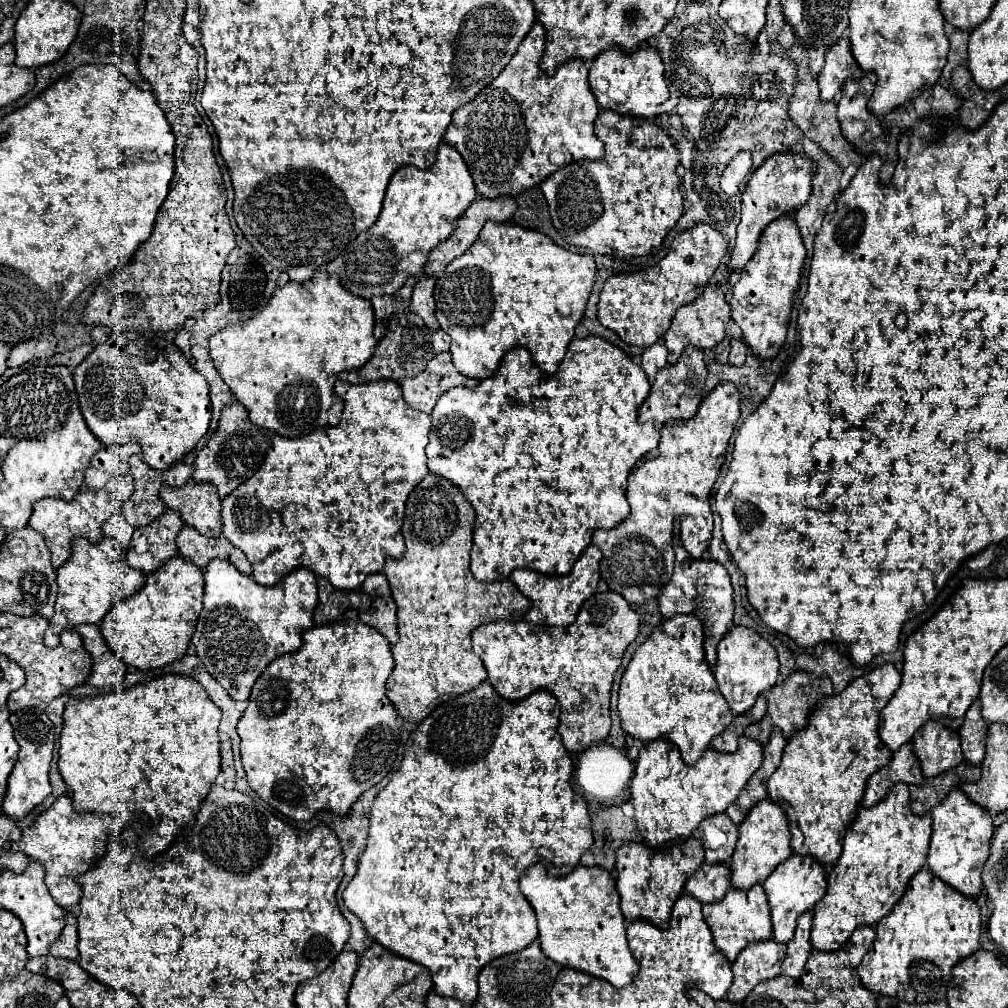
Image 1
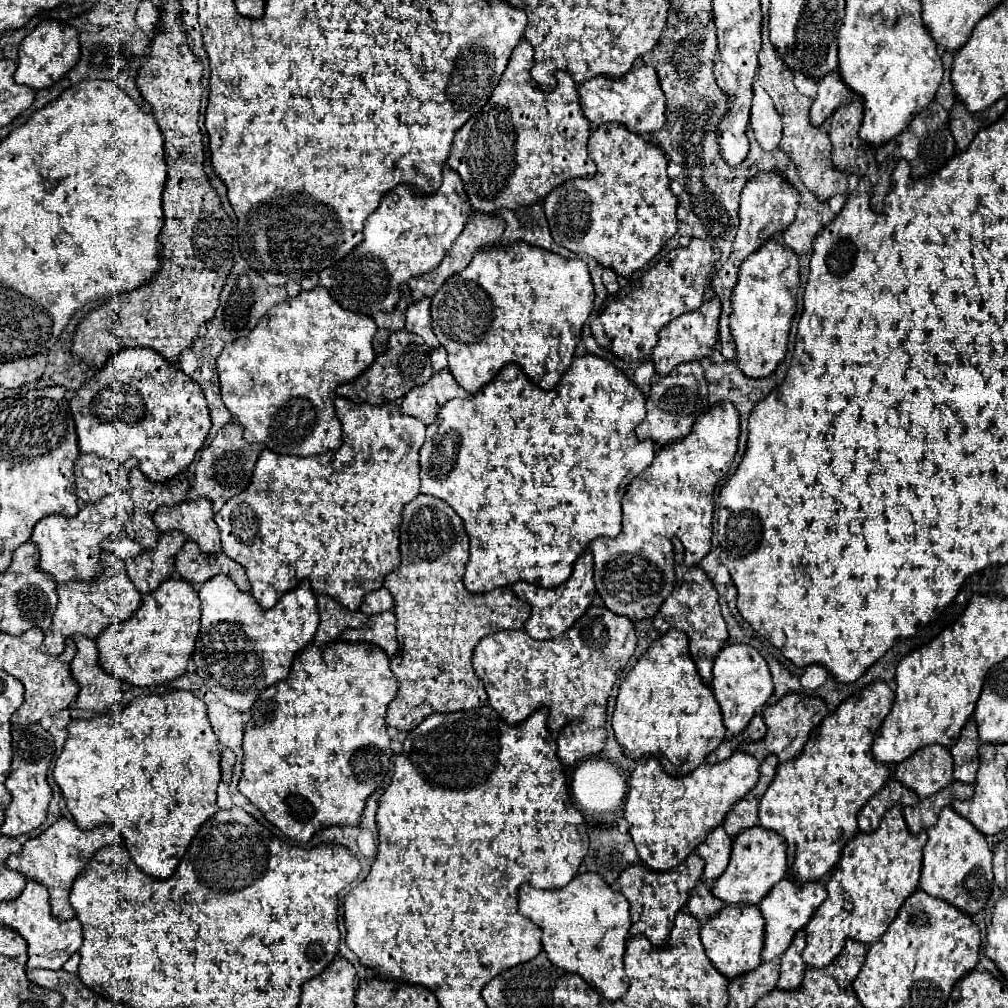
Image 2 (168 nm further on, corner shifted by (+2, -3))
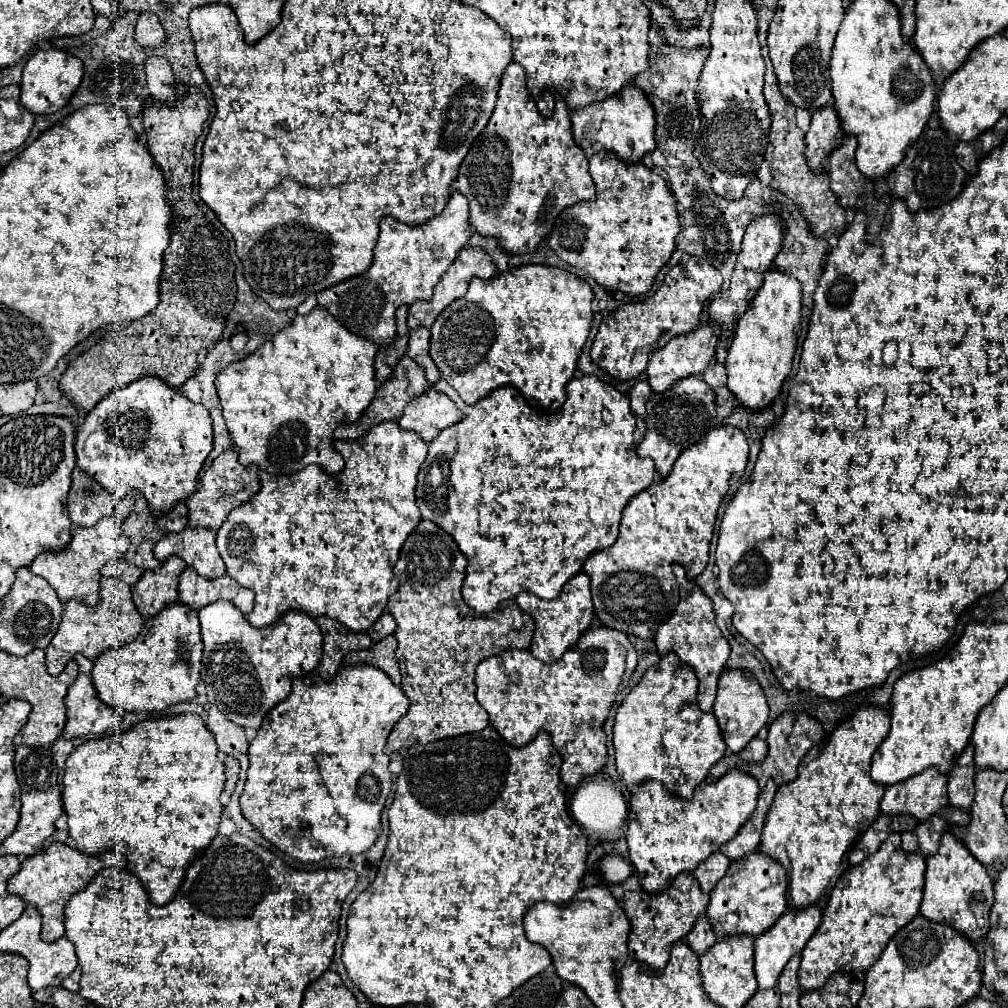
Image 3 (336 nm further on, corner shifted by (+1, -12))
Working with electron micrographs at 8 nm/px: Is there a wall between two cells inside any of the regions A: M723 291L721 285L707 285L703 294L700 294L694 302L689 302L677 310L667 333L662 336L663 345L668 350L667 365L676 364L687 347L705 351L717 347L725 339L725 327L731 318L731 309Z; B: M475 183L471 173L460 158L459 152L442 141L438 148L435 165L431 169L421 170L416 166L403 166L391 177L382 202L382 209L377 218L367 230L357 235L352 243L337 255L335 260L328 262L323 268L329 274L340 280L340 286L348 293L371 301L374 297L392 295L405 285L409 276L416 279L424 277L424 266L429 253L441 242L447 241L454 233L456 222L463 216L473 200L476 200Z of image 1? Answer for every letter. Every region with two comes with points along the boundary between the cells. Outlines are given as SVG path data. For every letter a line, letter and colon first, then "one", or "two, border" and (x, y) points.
A: one
B: one

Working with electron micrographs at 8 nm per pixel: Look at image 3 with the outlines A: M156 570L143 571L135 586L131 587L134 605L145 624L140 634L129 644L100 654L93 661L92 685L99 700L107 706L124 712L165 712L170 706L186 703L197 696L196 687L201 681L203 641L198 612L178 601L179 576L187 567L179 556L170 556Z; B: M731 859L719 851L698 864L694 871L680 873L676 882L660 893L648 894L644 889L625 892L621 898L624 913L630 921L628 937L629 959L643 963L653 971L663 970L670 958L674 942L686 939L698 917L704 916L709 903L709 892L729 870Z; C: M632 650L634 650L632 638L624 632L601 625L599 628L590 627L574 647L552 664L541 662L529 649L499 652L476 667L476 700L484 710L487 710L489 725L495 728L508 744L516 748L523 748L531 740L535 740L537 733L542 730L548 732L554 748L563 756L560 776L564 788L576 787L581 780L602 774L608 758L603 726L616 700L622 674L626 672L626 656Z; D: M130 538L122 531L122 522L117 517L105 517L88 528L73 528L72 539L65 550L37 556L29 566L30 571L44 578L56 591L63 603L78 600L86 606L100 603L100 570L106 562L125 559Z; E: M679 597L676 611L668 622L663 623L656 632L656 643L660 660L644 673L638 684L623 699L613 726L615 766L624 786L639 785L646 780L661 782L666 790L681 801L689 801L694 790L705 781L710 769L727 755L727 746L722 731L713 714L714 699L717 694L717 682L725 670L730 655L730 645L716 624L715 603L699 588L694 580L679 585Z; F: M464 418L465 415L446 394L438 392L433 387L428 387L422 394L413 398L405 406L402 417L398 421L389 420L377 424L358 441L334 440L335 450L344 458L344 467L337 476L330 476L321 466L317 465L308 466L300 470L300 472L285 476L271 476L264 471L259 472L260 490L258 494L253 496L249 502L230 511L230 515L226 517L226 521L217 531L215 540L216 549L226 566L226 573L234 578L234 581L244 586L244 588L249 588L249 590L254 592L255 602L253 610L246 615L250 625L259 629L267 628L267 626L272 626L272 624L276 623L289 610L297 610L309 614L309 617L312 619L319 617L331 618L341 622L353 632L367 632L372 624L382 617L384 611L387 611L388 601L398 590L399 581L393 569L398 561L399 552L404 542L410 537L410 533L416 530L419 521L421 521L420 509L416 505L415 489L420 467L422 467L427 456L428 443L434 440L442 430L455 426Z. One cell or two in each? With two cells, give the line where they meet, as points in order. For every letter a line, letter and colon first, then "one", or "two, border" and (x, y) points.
A: two, border (177, 601), (168, 603), (160, 611), (145, 619)
B: two, border (691, 872), (699, 887), (708, 893)
C: one
D: one
E: two, border (660, 656), (673, 651), (693, 670), (698, 681), (695, 702), (703, 711), (712, 712)
F: two, border (398, 421), (403, 428), (415, 431), (427, 443)

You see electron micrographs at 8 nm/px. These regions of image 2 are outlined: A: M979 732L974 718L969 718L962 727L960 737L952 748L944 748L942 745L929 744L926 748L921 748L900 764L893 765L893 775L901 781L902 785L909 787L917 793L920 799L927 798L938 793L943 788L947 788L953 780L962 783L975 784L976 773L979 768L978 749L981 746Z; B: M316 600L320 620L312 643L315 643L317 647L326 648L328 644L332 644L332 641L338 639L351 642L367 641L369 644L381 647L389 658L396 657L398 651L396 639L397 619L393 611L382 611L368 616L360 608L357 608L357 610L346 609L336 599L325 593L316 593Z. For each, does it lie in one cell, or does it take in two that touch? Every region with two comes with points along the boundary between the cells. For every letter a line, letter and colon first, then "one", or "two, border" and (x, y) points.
A: two, border (950, 748), (949, 751), (953, 759), (952, 777), (954, 779)
B: two, border (368, 616), (359, 627), (347, 627), (339, 635), (339, 638)

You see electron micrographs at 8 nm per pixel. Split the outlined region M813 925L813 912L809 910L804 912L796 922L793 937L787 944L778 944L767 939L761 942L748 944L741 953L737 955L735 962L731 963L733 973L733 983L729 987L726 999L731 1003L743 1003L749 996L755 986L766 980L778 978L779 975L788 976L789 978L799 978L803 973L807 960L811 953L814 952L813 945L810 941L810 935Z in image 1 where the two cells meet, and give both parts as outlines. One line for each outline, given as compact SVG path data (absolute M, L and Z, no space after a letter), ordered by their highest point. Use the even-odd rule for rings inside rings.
M804 912L796 922L793 937L787 943L786 958L783 959L780 975L799 978L803 973L807 960L814 952L810 941L813 925L813 912Z
M767 939L748 944L731 963L733 983L726 999L731 1003L743 1003L755 986L766 980L778 978L787 944L778 944Z

